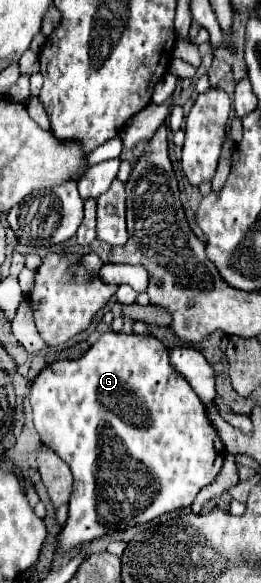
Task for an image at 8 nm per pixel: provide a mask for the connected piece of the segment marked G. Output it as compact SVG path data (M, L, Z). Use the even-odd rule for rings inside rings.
M104 332L96 344L90 346L90 350L76 358L76 360L60 360L60 362L52 362L48 364L34 380L32 384L32 394L30 394L30 402L32 402L32 412L34 412L34 426L40 434L40 440L48 446L52 446L58 456L70 466L72 474L74 474L74 494L70 498L70 516L68 522L64 524L60 538L58 538L58 548L62 552L68 552L70 548L76 548L78 544L86 544L94 538L106 536L106 534L114 534L118 530L126 530L132 528L136 524L144 524L154 520L160 514L178 510L178 508L188 508L196 494L214 482L214 478L218 476L222 462L224 462L224 446L214 430L214 426L208 420L208 414L204 410L204 404L200 402L200 398L194 394L194 390L190 388L190 384L176 376L172 372L172 366L168 362L168 350L166 346L158 340L158 338L150 338L150 336L138 336L138 334L120 334L120 332Z

